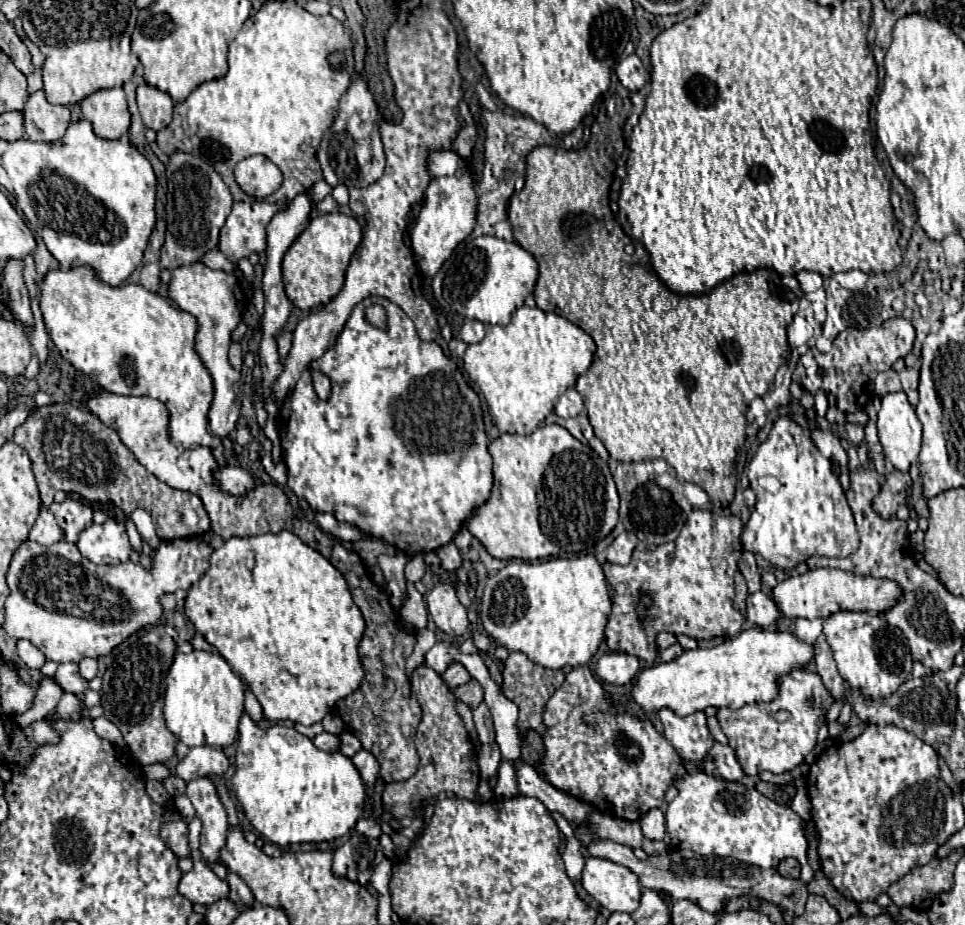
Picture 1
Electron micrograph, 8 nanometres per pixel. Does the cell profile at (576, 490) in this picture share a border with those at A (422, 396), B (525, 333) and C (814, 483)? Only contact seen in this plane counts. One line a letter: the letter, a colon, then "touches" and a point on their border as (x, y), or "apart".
A: touches (492, 481)
B: touches (522, 434)
C: apart

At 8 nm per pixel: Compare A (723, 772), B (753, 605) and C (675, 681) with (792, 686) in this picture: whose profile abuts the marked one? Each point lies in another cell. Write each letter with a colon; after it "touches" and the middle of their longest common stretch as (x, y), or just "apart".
A: touches (736, 758)
B: apart
C: touches (763, 701)

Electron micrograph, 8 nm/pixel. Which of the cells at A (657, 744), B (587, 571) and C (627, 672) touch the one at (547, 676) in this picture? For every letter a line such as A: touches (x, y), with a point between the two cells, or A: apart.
A: touches (546, 703)
B: touches (536, 662)
C: apart

